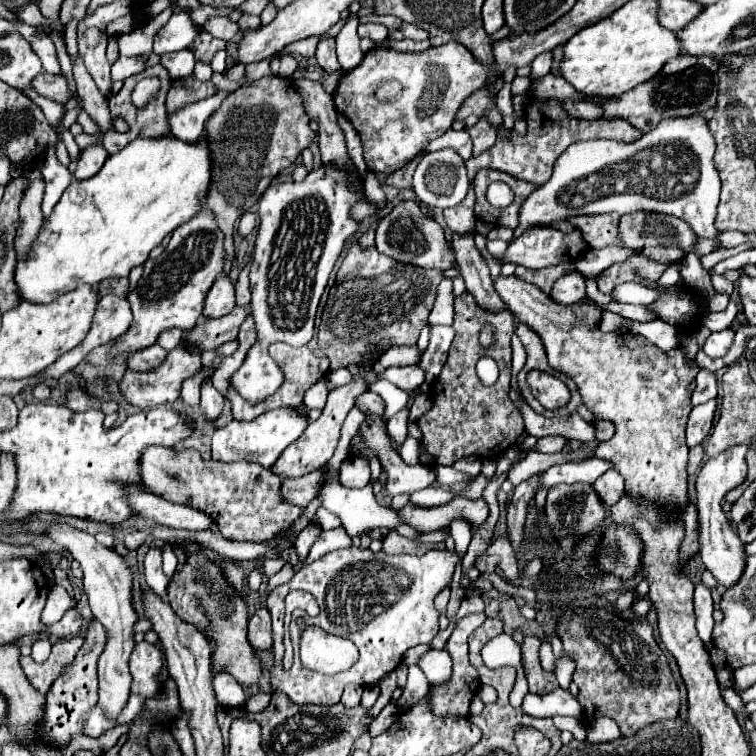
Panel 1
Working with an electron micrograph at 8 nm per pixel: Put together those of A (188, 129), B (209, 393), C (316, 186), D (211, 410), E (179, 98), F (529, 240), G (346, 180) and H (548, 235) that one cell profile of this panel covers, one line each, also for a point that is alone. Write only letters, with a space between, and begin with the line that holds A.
A
B D
C G
E
F H

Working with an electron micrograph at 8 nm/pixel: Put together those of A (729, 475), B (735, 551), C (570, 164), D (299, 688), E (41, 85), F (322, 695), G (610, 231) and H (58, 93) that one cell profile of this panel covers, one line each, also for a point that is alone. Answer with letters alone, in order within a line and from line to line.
A B
C
D F
E H
G

